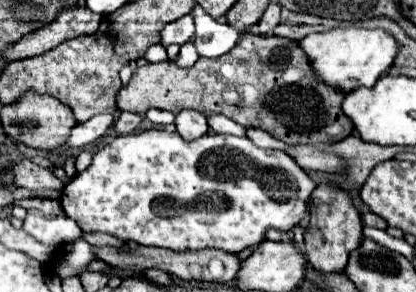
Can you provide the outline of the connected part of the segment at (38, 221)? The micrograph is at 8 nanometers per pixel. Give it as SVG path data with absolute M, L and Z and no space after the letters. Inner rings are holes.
M29 210L23 230L35 236L41 244L47 244L53 248L61 248L63 244L81 238L81 228L65 213L55 218L45 218L38 210Z

